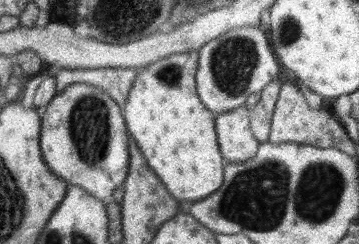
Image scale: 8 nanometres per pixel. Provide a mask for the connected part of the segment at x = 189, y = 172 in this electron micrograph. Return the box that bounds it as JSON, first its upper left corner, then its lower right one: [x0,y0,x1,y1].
[122,51,226,205]

